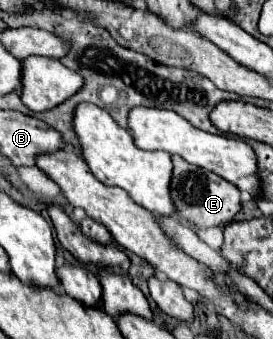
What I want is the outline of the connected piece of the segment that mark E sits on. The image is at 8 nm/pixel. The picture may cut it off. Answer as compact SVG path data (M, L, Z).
M172 156L172 182L170 182L170 192L172 200L176 206L176 212L196 224L198 228L212 228L212 226L224 226L228 224L234 214L240 210L240 190L226 182L224 178L210 174L204 168L190 166L184 162L180 156Z

